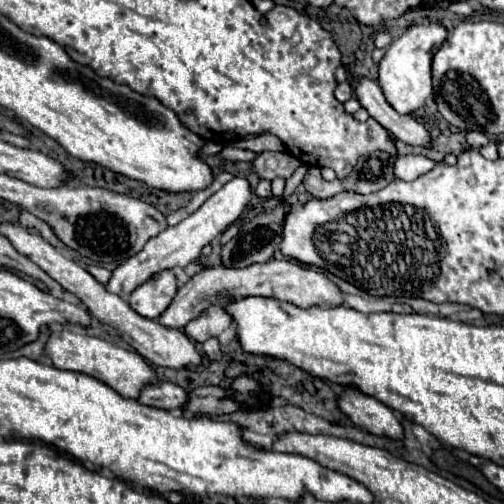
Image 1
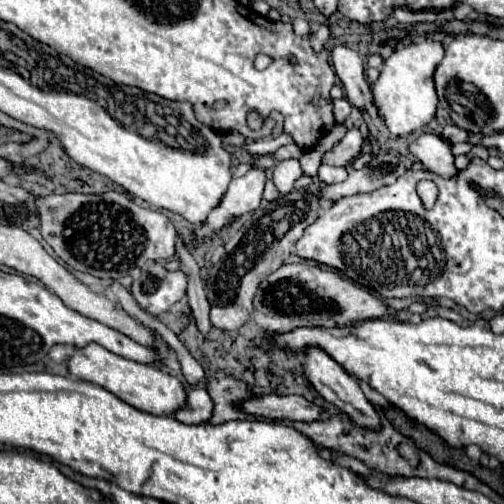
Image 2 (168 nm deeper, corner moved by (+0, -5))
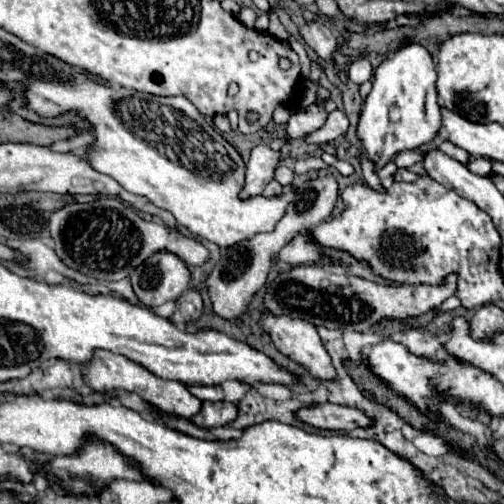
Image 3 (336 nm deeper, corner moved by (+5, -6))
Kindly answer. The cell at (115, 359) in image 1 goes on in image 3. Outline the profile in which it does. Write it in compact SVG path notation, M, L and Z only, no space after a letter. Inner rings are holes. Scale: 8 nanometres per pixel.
M95 351L95 357L91 363L87 363L87 367L89 367L89 373L83 377L85 377L85 383L93 391L111 391L111 389L135 391L161 413L169 413L169 415L177 415L177 417L185 417L185 419L191 419L193 415L197 415L201 411L203 403L195 395L189 393L185 383L165 381L165 379L153 375L151 371L147 371L143 365L139 365L123 355L115 355L111 351Z

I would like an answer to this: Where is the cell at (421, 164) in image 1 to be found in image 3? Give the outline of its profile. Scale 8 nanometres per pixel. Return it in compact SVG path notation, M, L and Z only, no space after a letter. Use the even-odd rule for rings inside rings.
M479 157L479 159L471 159L467 163L467 167L477 173L477 175L491 175L491 159L485 159L485 157Z

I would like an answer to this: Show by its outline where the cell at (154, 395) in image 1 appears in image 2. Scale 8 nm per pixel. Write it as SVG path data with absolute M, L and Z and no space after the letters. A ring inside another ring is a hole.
M196 386L188 390L186 394L186 404L184 408L178 408L172 414L176 420L184 424L202 424L210 418L210 396L202 386Z

